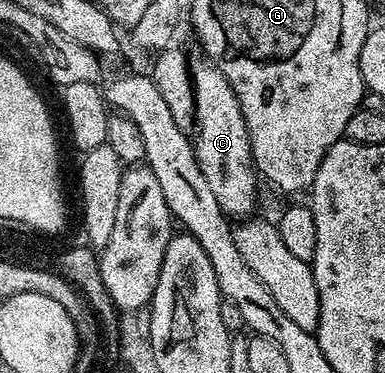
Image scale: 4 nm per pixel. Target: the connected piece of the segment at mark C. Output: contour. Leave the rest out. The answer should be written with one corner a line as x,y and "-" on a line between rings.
207,60
193,61
190,66
192,95
196,112
194,115
194,145
198,168
210,183
215,199
229,219
244,220
253,213
256,206
256,182
258,171
252,161
252,145
238,104
234,88
222,76
222,72

